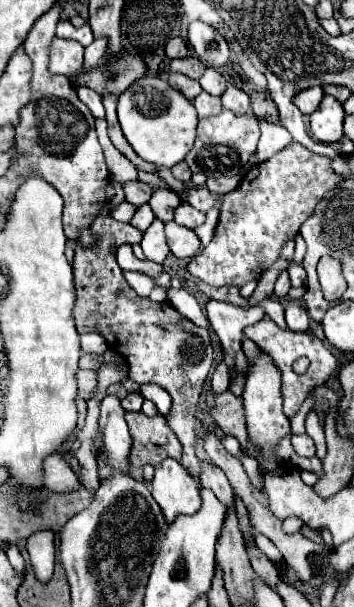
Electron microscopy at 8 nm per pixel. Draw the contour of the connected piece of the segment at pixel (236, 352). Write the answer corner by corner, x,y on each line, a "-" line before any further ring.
211,300
207,304
207,318
209,324
213,326
213,330
217,332
221,346
225,350
225,366
235,372
235,380
231,384
231,392
235,392
235,396
243,394
245,388
245,370
247,370
247,358
243,352
243,332
247,326
263,320
265,312
257,306
257,308
239,308
233,304
225,304
225,302
217,302

